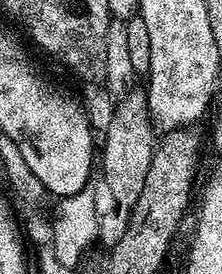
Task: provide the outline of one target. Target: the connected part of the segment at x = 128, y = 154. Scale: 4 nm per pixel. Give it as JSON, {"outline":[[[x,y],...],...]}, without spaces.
{"outline":[[[129,90],[123,103],[124,107],[119,106],[115,110],[110,127],[103,134],[104,152],[101,155],[99,152],[98,174],[90,187],[97,209],[97,225],[104,234],[100,243],[108,249],[122,241],[122,233],[126,233],[134,205],[146,185],[146,173],[150,173],[154,150],[154,124],[149,116],[147,94],[143,90]]]}

